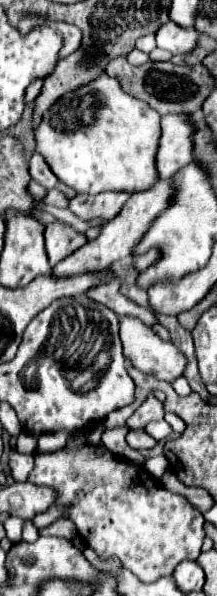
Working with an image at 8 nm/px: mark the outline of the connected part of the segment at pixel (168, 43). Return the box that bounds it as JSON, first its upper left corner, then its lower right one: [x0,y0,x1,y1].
[156,21,198,55]

